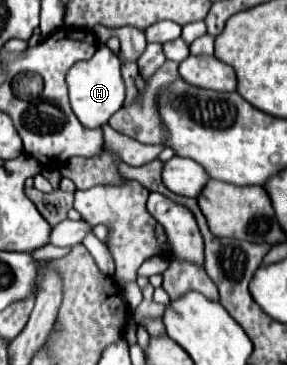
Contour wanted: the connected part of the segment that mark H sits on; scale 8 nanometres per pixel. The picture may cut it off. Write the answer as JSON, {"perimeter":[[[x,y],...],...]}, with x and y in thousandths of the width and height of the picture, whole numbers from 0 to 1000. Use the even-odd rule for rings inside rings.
{"perimeter":[[[348,123],[328,145],[321,162],[265,173],[237,195],[237,244],[244,244],[244,288],[272,332],[300,353],[341,353],[376,337],[376,326],[425,293],[432,282],[432,227],[425,227],[425,200],[418,200],[418,173],[411,156],[369,129]]]}

